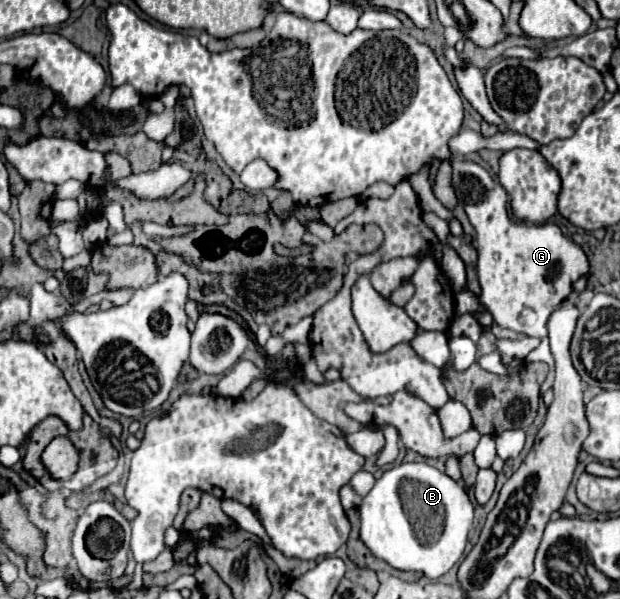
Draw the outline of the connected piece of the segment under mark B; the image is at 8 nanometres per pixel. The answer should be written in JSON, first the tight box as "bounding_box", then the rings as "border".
{"bounding_box":[360,462,474,580],"border":[[[402,462],[388,468],[360,504],[360,538],[376,558],[398,570],[416,570],[436,580],[464,554],[474,506],[464,486],[428,462]]]}

